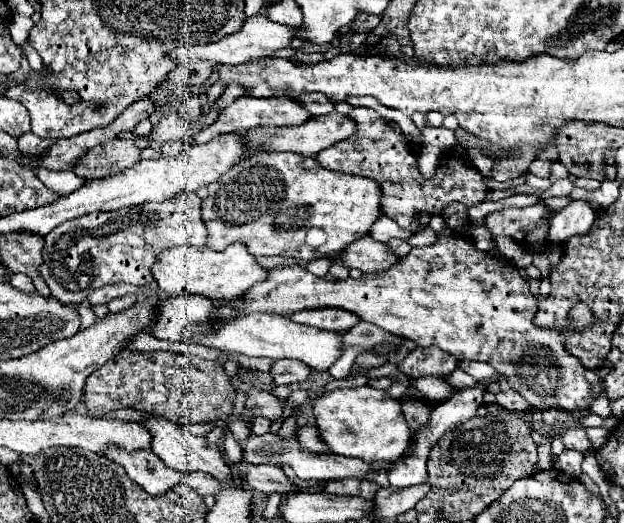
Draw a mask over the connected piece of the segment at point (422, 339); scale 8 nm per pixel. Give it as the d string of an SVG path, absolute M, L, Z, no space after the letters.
M450 228L438 232L438 238L430 246L412 248L406 258L400 258L388 270L362 274L358 280L328 280L310 274L304 266L280 266L270 272L266 282L254 286L250 294L238 302L222 304L218 318L228 318L234 312L272 312L272 314L288 314L298 310L312 310L318 306L342 306L358 314L362 320L380 326L382 330L410 338L418 346L438 346L450 352L454 358L462 360L478 360L494 366L502 376L506 376L512 390L524 396L532 408L548 410L588 410L594 402L588 380L584 378L584 366L574 358L564 342L566 330L560 328L538 328L534 324L536 316L536 298L526 288L526 280L520 274L518 266L512 266L508 260L494 256L492 252L482 252L474 246L474 240L468 236L456 236Z

